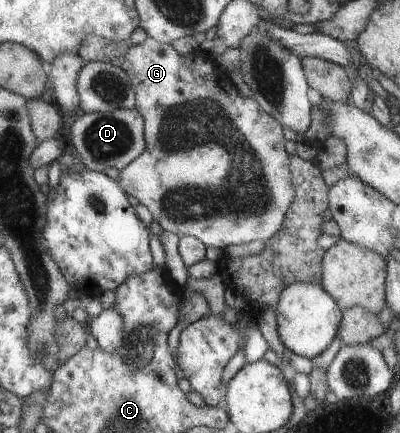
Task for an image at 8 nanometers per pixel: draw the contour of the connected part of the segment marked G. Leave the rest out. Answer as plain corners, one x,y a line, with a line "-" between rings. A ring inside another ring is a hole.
149,37
145,42
136,44
128,50
122,67
125,72
128,72
135,87
136,109
146,120
147,148
139,158
128,164
125,170
120,171
119,182
127,194
134,196
146,206
153,219
167,232
173,232
180,237
197,237
208,247
220,250
233,246
233,244
249,244
253,240
259,240
265,244
284,225
289,207
296,200
296,186
293,181
291,182
292,157
285,148
287,140
283,136
283,125
273,118
273,115
267,114
257,99
243,96
229,79
228,73
217,65
214,58
202,46
197,46
187,55
179,54
171,44
159,42
153,37

